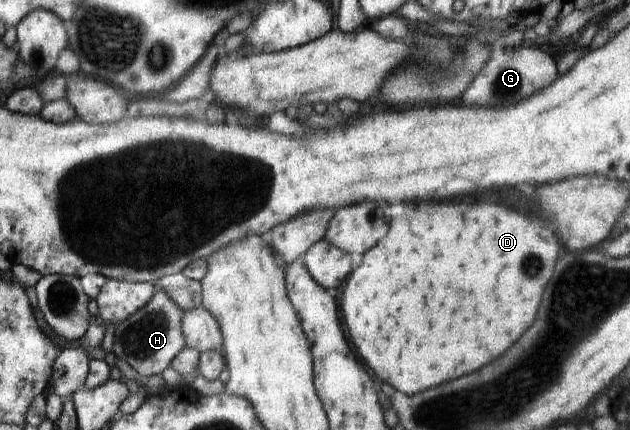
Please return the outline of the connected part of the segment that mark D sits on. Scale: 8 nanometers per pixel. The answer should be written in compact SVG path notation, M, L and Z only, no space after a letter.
M396 203L392 207L390 233L364 254L361 264L345 281L341 305L350 337L356 345L356 351L380 381L396 387L398 391L402 391L406 395L412 395L412 393L424 391L426 387L436 387L444 381L452 381L462 375L468 375L468 373L480 369L482 365L498 359L532 325L536 311L540 307L542 291L544 291L548 279L552 277L552 271L554 271L562 252L561 243L557 240L555 233L548 229L546 221L537 216L534 219L533 215L530 219L506 205L496 205L496 203L420 203L418 207L412 207L412 205Z

